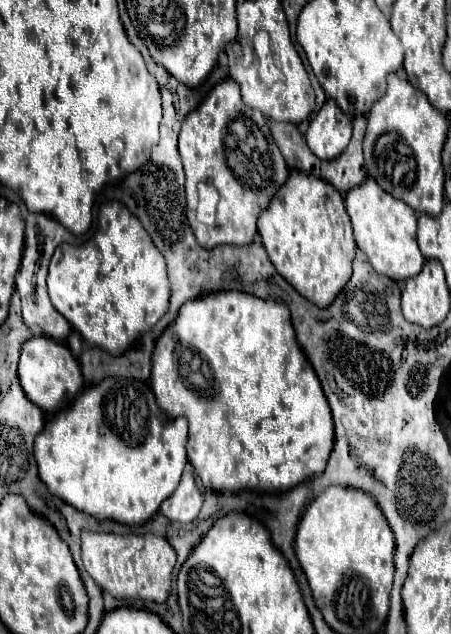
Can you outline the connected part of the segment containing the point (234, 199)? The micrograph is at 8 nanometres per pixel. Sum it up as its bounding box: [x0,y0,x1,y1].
[178,78,290,248]

